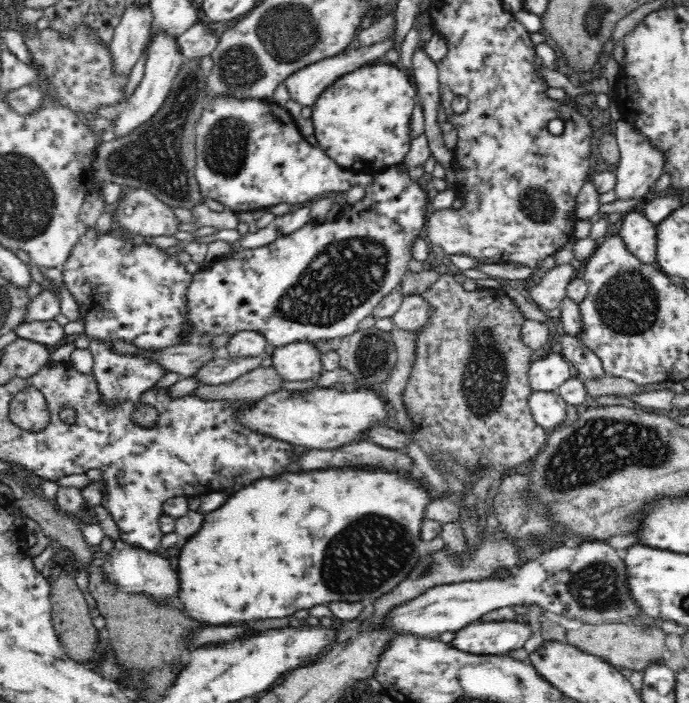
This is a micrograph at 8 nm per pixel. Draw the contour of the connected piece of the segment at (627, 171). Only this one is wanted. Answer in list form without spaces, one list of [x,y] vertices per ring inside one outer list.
[[[619,120],[616,122],[616,130],[613,134],[617,140],[620,149],[620,162],[613,169],[616,174],[616,186],[614,186],[615,200],[618,202],[624,202],[624,200],[642,200],[644,196],[649,192],[649,188],[654,186],[654,182],[664,175],[663,171],[663,156],[661,152],[658,152],[647,140],[643,139],[641,134],[638,134],[630,123]]]

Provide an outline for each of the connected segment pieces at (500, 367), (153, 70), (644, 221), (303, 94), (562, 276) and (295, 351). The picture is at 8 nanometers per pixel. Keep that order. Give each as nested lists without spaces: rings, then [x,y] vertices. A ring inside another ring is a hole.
[[[443,271],[440,279],[426,290],[422,297],[430,303],[432,312],[430,318],[432,321],[429,326],[424,328],[416,338],[416,360],[412,366],[412,376],[408,380],[408,386],[404,390],[403,402],[407,412],[414,424],[415,433],[412,439],[417,442],[426,454],[434,454],[439,460],[443,460],[446,465],[452,467],[457,474],[459,480],[465,484],[474,483],[479,474],[487,465],[494,464],[499,469],[516,466],[522,462],[529,462],[529,460],[539,454],[540,448],[548,444],[548,430],[536,423],[536,419],[532,416],[527,400],[530,393],[533,391],[530,387],[530,379],[528,379],[528,370],[531,361],[535,358],[535,353],[532,352],[521,341],[520,331],[525,322],[523,314],[519,308],[512,302],[512,299],[505,293],[504,289],[479,289],[474,291],[464,291],[460,283],[456,283],[452,277],[452,273]]]
[[[156,34],[156,39],[147,47],[149,48],[149,54],[145,64],[144,77],[129,100],[119,109],[118,118],[112,126],[115,138],[122,138],[122,136],[132,134],[134,130],[138,130],[140,126],[144,126],[153,117],[157,116],[161,107],[166,103],[166,98],[172,91],[174,80],[183,66],[182,55],[178,51],[176,39]]]
[[[642,212],[625,213],[617,232],[627,251],[644,264],[655,264],[656,227]]]
[[[394,34],[386,43],[344,51],[337,56],[306,66],[283,81],[288,89],[290,100],[294,100],[304,108],[312,107],[322,91],[329,88],[336,78],[375,61],[394,48],[395,44]]]
[[[568,264],[556,266],[544,273],[544,276],[528,282],[526,292],[532,302],[544,313],[559,308],[561,300],[567,295],[567,284],[576,276],[574,267]]]
[[[298,342],[269,350],[273,369],[284,382],[306,382],[323,373],[321,355],[314,349],[314,342]]]

